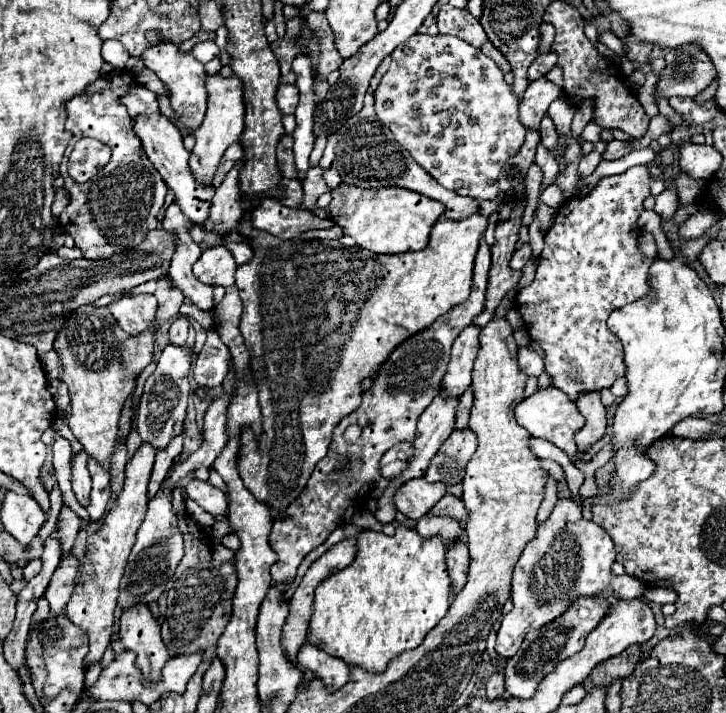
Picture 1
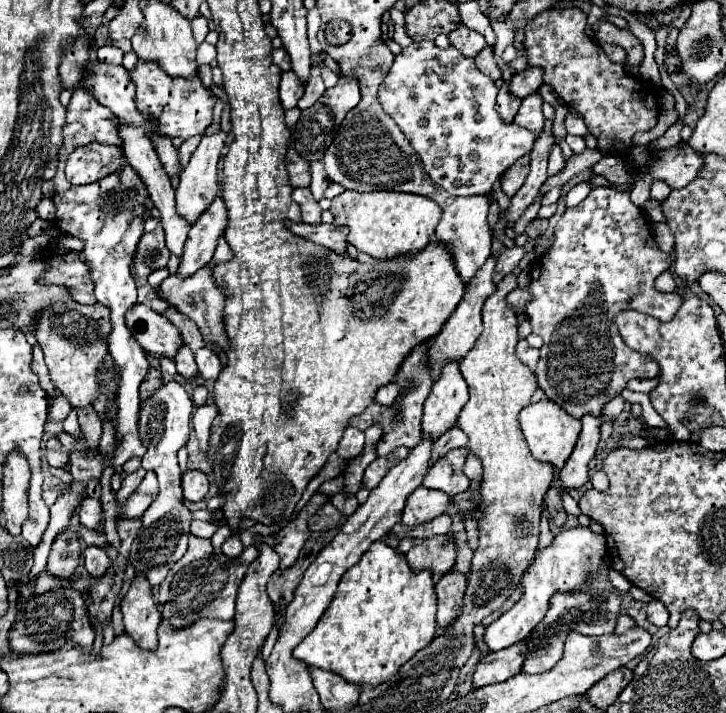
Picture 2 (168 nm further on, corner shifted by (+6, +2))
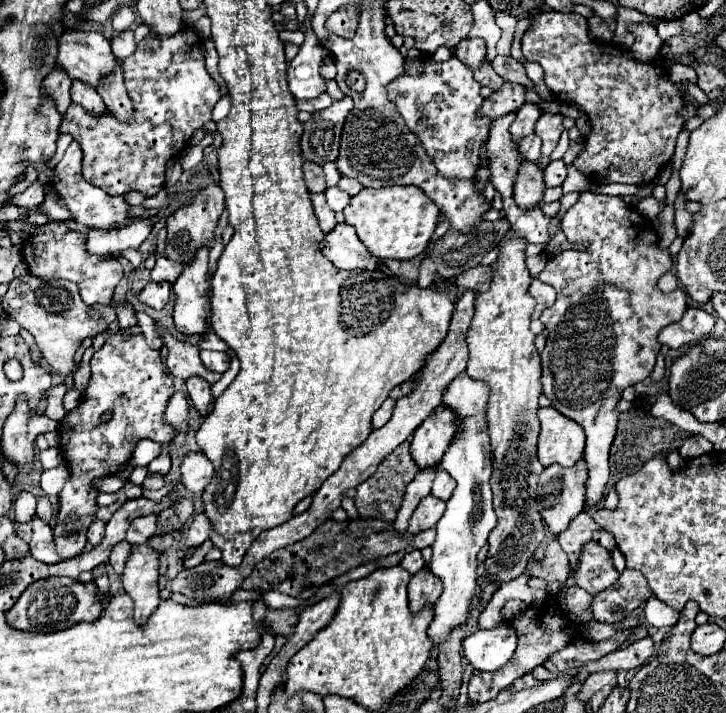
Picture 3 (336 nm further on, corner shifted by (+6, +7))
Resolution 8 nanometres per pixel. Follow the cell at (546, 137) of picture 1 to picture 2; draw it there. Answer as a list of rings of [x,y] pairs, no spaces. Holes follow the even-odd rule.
[[[559,145],[553,147],[553,153],[549,157],[549,175],[557,175],[559,171],[563,171],[565,167],[565,159],[563,159],[563,153],[559,149]]]

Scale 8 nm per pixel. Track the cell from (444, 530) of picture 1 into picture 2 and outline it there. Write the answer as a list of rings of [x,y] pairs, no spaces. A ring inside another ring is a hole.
[[[447,535],[423,539],[421,545],[415,545],[407,553],[409,569],[413,569],[413,571],[429,571],[435,577],[441,577],[441,575],[449,573],[453,569],[453,565],[455,565],[457,549],[455,549],[455,545],[445,545],[445,537]]]

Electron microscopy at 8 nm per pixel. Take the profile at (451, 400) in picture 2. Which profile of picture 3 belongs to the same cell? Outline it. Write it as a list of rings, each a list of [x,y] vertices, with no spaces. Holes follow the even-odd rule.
[[[439,404],[439,408],[433,410],[409,438],[411,456],[415,458],[419,468],[431,468],[441,462],[445,448],[449,448],[449,442],[455,436],[455,430],[457,416],[453,416],[449,408],[441,408]]]

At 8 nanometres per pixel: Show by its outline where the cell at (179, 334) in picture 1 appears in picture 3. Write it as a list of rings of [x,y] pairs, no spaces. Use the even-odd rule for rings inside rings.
[[[191,376],[189,380],[185,380],[185,384],[187,384],[187,394],[195,404],[195,408],[201,414],[207,414],[211,406],[211,390],[209,390],[211,384],[207,380],[201,380],[199,376]]]

